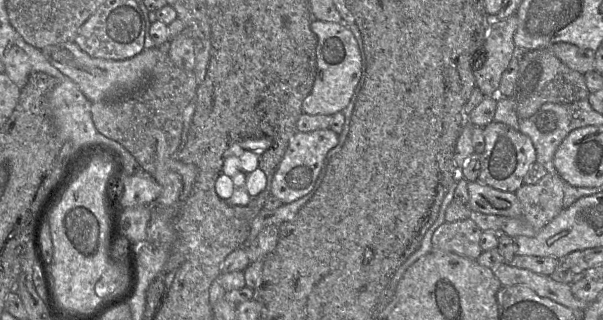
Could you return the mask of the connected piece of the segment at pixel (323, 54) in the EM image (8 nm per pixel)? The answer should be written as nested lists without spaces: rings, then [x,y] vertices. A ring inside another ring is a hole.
[[[313,19],[311,30],[317,37],[317,74],[310,94],[303,100],[302,109],[307,114],[333,115],[348,105],[361,78],[361,55],[352,32],[344,24]]]

